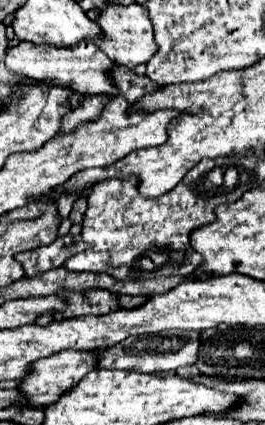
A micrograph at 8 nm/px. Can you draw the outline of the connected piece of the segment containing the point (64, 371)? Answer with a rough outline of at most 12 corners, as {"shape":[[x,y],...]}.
{"shape":[[99,352],[37,360],[17,390],[31,406],[53,404],[97,368]]}

